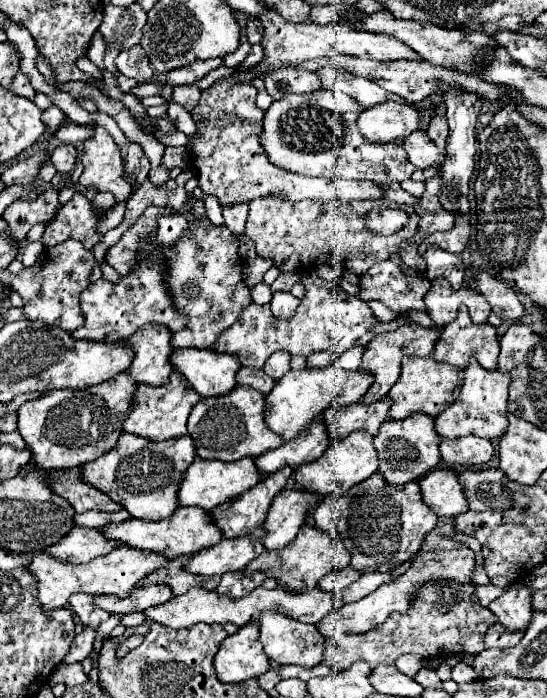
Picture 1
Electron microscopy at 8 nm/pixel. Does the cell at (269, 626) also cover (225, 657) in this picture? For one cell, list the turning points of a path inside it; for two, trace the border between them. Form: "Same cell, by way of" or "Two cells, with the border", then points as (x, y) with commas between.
Two cells, with the border (257, 623), (260, 627), (260, 640), (262, 641), (264, 652), (266, 653), (266, 656), (268, 656), (268, 658), (270, 658), (270, 660), (274, 664)

